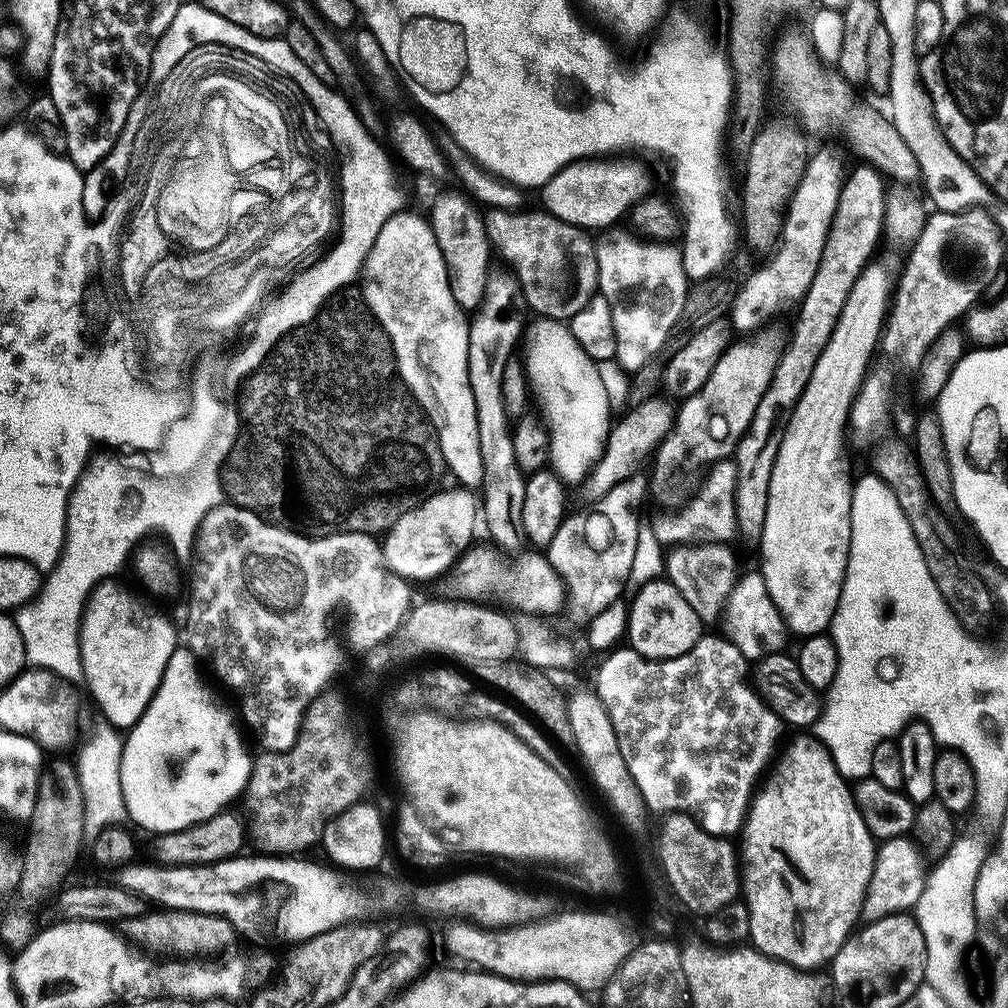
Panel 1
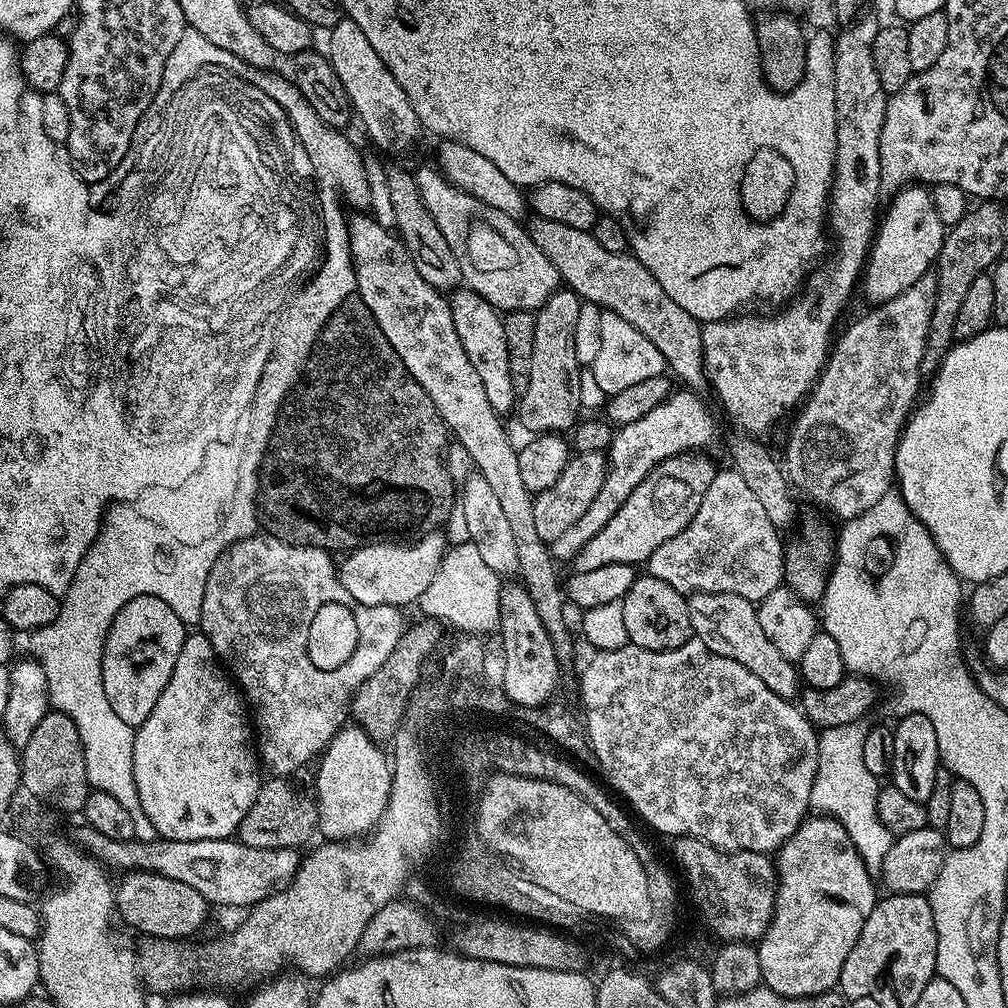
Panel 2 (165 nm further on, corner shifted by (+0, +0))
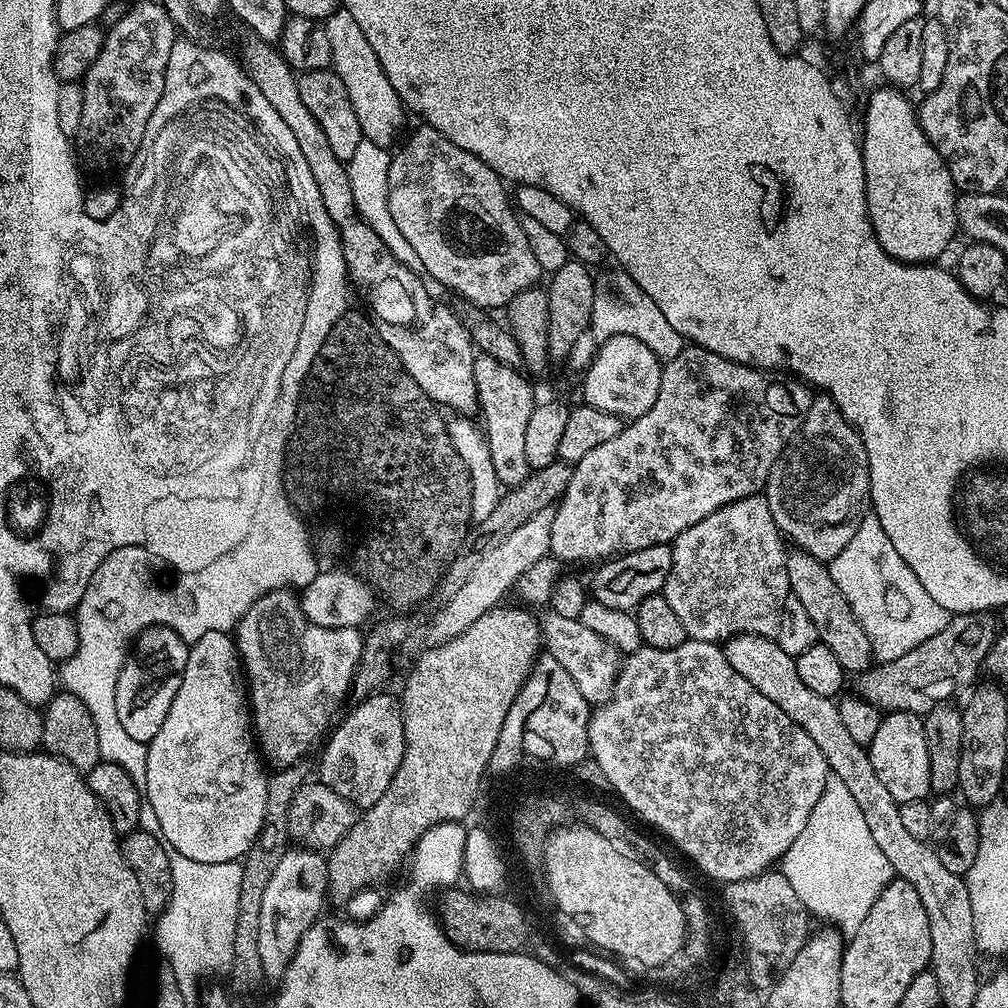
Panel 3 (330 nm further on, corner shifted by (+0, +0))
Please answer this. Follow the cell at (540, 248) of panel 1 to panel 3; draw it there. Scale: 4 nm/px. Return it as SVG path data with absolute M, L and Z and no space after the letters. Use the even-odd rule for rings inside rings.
M420 126L420 129L397 152L393 151L391 153L391 157L390 174L388 175L388 209L390 210L390 218L394 218L395 224L398 225L398 231L406 238L406 242L410 242L411 248L414 249L414 254L418 254L418 258L422 258L424 272L431 279L438 281L441 289L447 290L449 288L450 291L457 292L462 299L468 300L464 302L481 310L489 310L488 308L503 309L512 301L514 294L522 294L522 290L533 287L539 281L536 279L541 279L542 273L538 266L538 261L534 259L534 253L530 250L530 242L526 242L526 234L522 234L520 216L514 211L510 192L504 189L507 188L505 181L501 180L494 170L490 170L490 166L486 166L486 162L482 162L482 158L462 150L462 146L454 146L454 142L450 142L450 138L438 134L438 130L427 126Z

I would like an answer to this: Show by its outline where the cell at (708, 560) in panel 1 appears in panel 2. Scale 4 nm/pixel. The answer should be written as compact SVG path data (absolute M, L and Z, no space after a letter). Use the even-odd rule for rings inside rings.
M693 592L687 597L687 602L695 639L703 642L714 654L734 658L734 662L738 662L738 666L746 666L750 674L758 674L758 678L762 678L762 682L766 682L766 686L782 699L792 700L797 695L797 665L782 658L782 653L772 645L770 638L766 638L753 601L725 592Z

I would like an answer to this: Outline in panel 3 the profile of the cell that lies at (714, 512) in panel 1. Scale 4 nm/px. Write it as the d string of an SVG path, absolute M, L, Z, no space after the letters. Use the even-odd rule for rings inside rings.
M764 494L747 496L738 502L730 502L714 514L706 514L702 522L694 522L690 530L682 530L678 538L672 541L672 565L670 574L664 583L662 594L670 602L678 622L693 640L723 642L729 636L738 636L745 632L751 636L775 637L782 622L784 603L790 594L786 578L785 537L770 514L768 497Z

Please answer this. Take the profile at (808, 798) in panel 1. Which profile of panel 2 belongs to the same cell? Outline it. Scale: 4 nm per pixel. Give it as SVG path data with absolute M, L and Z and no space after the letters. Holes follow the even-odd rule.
M812 814L801 821L798 828L794 830L794 834L790 834L788 841L775 853L774 863L776 866L776 909L772 915L771 926L765 930L758 941L764 975L763 987L774 990L779 996L789 996L791 1000L831 992L839 985L842 966L846 966L846 958L850 958L850 950L854 950L854 942L858 942L858 934L862 934L862 926L866 926L866 918L870 918L870 910L874 910L876 905L878 893L872 885L873 873L869 872L867 866L864 865L864 859L858 854L850 834L846 834L846 830L837 820L823 814Z

